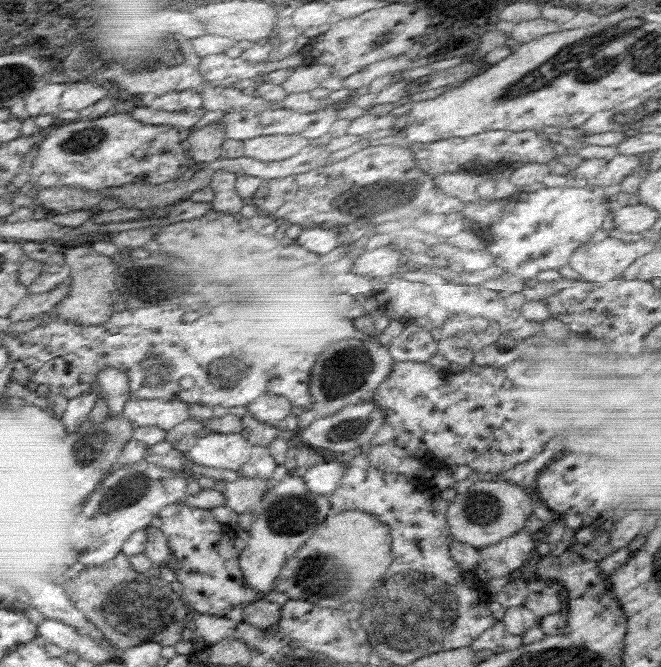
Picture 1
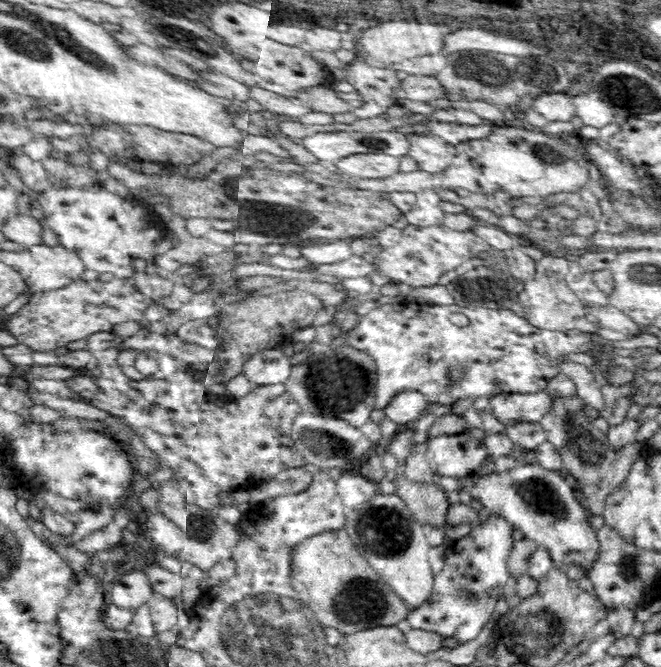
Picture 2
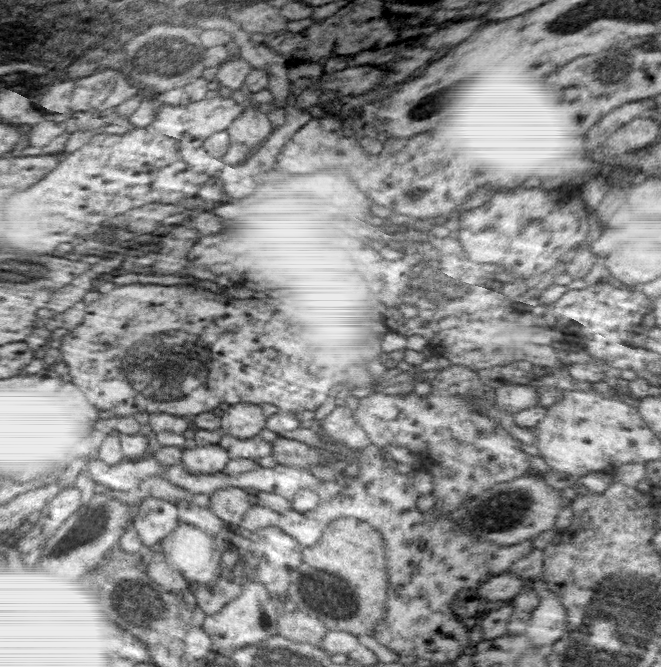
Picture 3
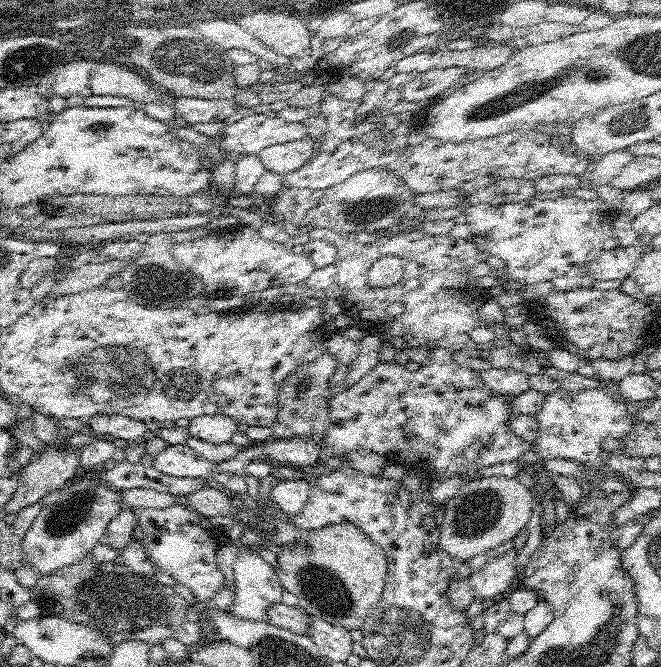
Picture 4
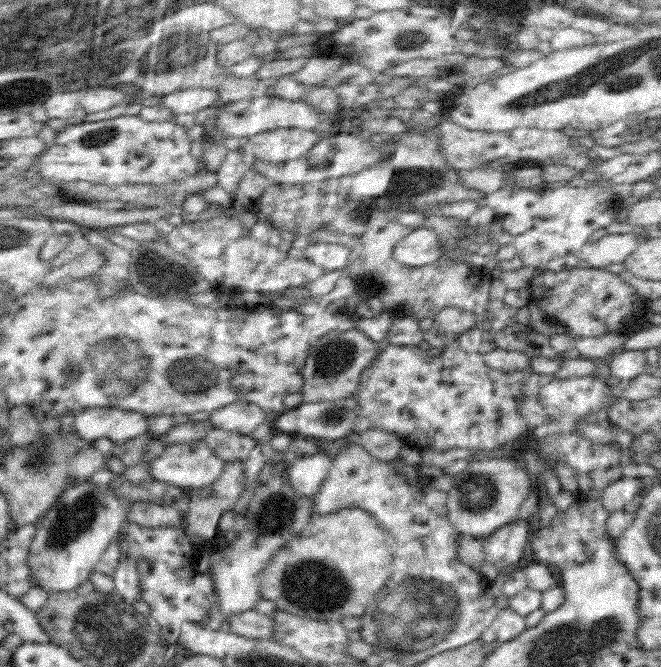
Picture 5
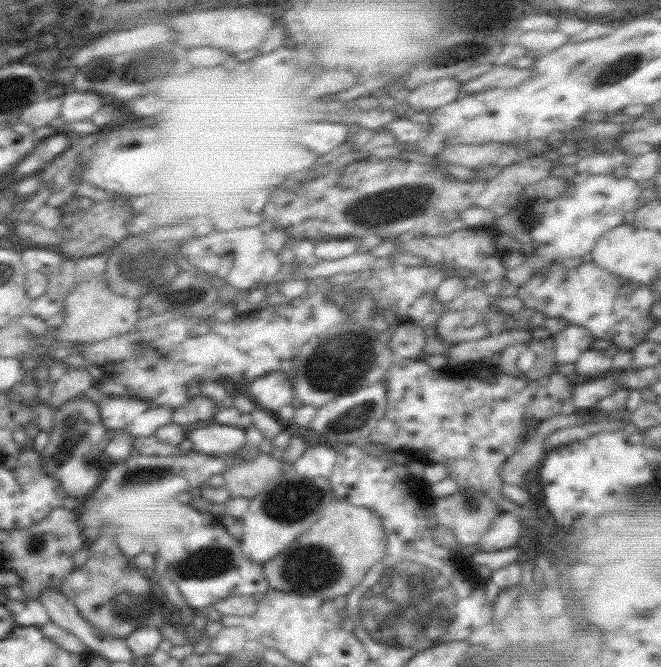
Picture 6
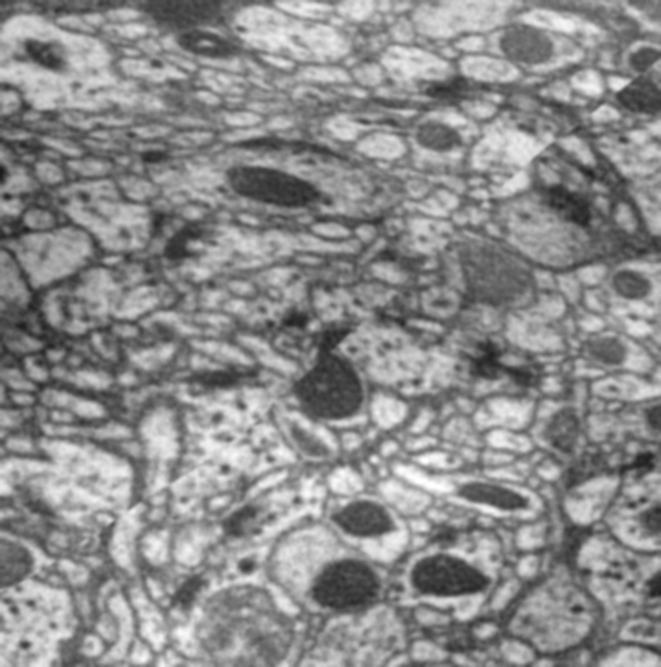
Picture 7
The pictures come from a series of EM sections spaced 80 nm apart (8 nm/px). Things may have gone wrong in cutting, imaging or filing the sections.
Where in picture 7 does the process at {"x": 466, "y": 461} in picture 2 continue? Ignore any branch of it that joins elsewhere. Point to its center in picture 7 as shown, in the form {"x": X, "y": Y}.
{"x": 435, "y": 460}

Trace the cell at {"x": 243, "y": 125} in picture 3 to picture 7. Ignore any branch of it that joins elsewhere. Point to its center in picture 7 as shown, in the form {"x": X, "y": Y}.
{"x": 385, "y": 146}

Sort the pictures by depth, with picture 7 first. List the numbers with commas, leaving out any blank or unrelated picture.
7, 6, 2, 1, 5, 4, 3

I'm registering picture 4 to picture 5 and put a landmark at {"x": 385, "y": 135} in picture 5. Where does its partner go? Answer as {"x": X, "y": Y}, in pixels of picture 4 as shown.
{"x": 372, "y": 141}

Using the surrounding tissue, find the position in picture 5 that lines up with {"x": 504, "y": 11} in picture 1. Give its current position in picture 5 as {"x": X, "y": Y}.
{"x": 542, "y": 16}

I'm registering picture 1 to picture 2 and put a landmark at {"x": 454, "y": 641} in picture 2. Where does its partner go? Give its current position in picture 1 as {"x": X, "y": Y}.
{"x": 220, "y": 615}

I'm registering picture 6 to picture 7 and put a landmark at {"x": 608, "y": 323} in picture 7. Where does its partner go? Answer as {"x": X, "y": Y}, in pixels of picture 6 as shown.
{"x": 24, "y": 312}

